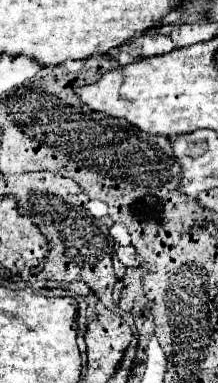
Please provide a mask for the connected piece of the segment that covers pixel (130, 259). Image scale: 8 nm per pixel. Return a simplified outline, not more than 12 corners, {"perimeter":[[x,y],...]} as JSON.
{"perimeter":[[118,247],[116,255],[124,267],[138,267],[134,247]]}

